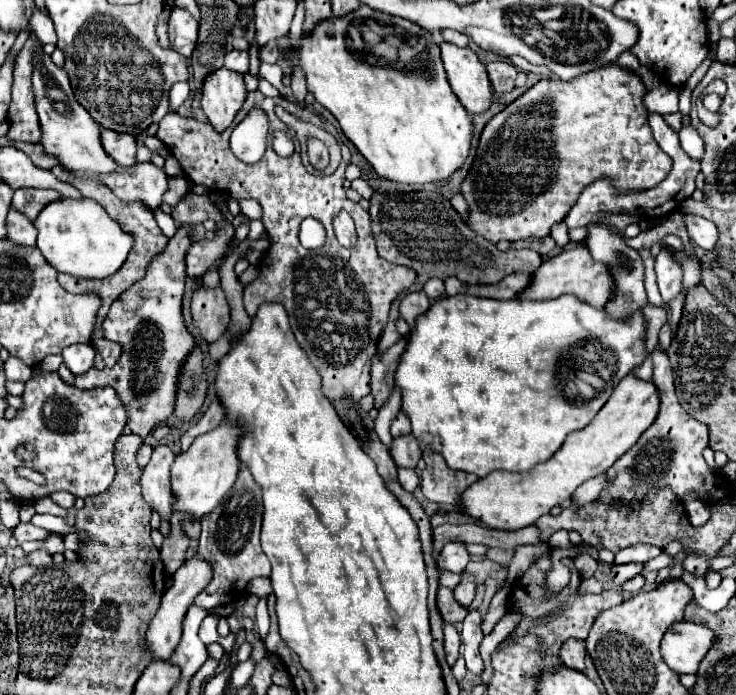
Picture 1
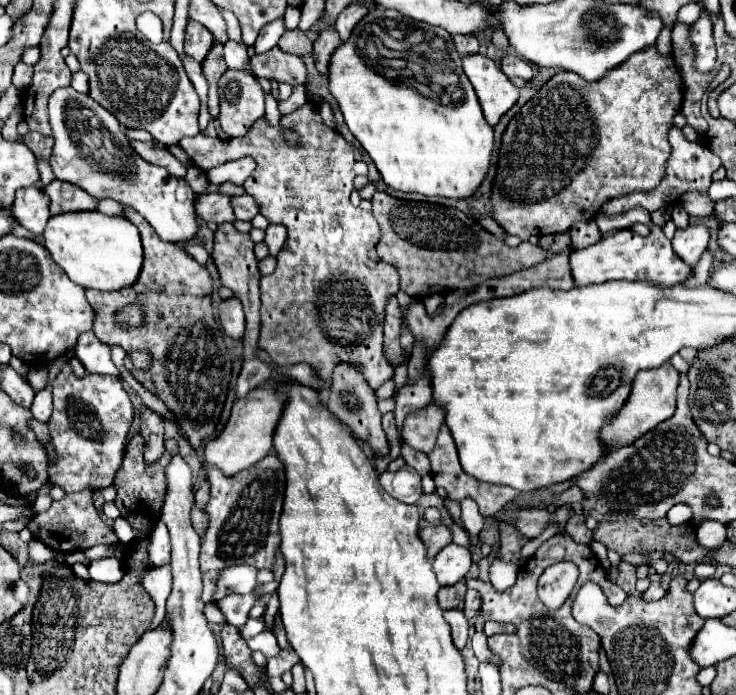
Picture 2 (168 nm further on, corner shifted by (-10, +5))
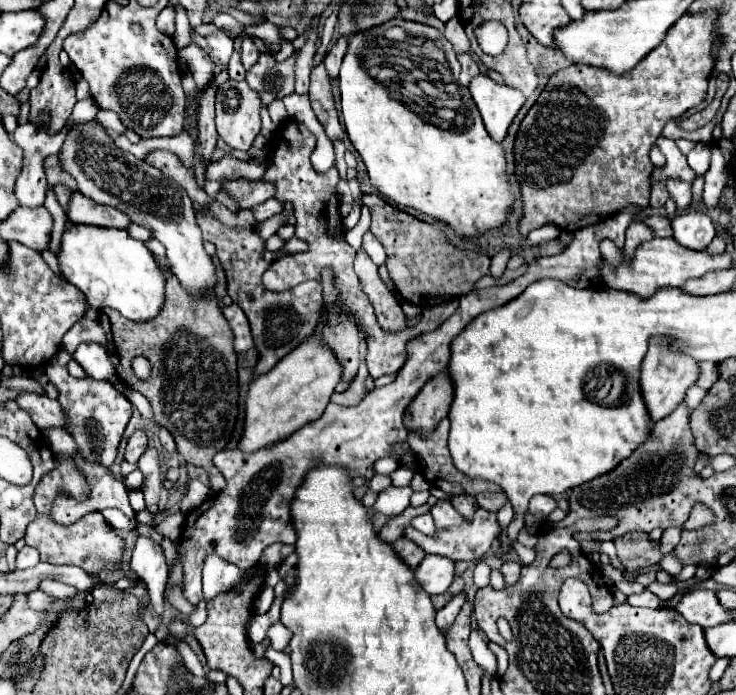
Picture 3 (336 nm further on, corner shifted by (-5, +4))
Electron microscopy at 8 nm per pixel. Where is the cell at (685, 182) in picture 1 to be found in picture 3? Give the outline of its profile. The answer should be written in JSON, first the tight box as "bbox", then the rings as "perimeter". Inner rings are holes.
{"bbox":[653,138,695,182],"perimeter":[[[659,138],[657,148],[667,158],[667,166],[663,170],[655,170],[653,180],[669,180],[669,178],[679,178],[679,180],[685,180],[685,182],[695,180],[695,172],[691,172],[685,154],[681,154],[681,150],[675,146],[673,140]]]}

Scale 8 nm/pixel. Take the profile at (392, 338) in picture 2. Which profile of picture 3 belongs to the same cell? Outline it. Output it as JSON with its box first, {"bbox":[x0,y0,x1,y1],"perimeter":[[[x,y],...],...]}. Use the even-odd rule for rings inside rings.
{"bbox":[355,250,407,332],"perimeter":[[[365,250],[357,252],[355,274],[357,274],[359,282],[361,282],[363,292],[367,294],[369,302],[373,304],[379,326],[383,330],[387,330],[387,332],[403,330],[407,326],[405,324],[405,314],[403,314],[397,298],[389,292],[389,288],[379,278],[377,266],[371,262],[371,258],[365,254]]]}

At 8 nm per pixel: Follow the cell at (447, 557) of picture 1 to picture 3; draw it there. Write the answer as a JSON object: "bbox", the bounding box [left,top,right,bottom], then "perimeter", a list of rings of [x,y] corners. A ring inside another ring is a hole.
{"bbox":[415,556,455,594],"perimeter":[[[425,556],[423,562],[415,568],[415,582],[429,594],[443,594],[447,592],[451,580],[455,578],[453,562],[443,556]]]}

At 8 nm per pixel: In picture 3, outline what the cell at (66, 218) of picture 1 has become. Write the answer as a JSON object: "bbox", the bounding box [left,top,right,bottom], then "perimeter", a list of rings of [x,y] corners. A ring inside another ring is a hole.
{"bbox":[57,226,165,324],"perimeter":[[[71,226],[63,232],[57,260],[65,278],[87,296],[95,310],[113,308],[137,324],[153,320],[163,310],[165,276],[147,246],[131,238],[127,230]]]}

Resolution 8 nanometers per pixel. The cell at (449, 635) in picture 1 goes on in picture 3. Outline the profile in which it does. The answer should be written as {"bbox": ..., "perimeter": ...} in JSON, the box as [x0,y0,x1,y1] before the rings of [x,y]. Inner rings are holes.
{"bbox":[435,592,467,628],"perimeter":[[[461,592],[461,594],[457,594],[447,606],[443,606],[441,610],[437,610],[437,616],[435,616],[437,626],[439,626],[439,628],[447,628],[447,626],[451,626],[453,620],[457,618],[461,606],[465,604],[465,600],[467,600],[467,594]]]}

